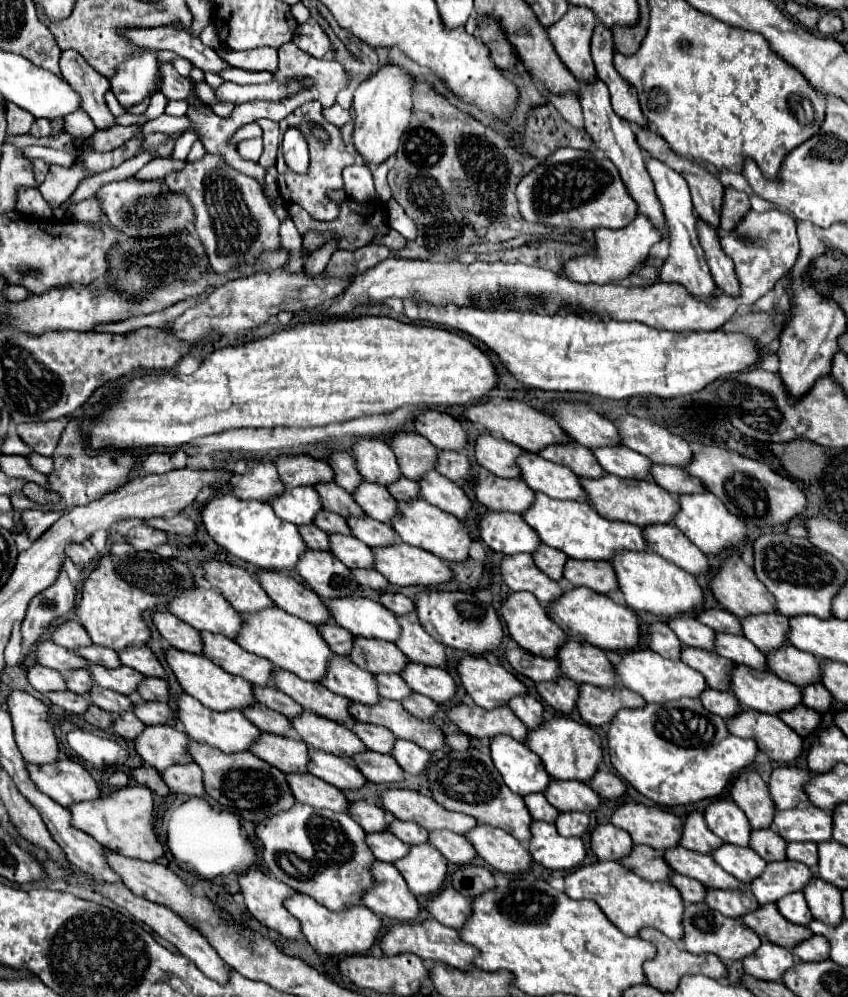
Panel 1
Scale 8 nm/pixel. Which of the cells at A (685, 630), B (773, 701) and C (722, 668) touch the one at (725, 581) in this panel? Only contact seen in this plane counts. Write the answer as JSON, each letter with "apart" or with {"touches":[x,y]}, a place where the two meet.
{"A":"apart","B":"apart","C":"apart"}

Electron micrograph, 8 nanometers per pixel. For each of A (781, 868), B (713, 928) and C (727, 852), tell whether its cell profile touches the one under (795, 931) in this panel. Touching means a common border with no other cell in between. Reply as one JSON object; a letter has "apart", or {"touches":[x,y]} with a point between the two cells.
{"A":{"touches":[767,903]},"B":{"touches":[750,929]},"C":"apart"}

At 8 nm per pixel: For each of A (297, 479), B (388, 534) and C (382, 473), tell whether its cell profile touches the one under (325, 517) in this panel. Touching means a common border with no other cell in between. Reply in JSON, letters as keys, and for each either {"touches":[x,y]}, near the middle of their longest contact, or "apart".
{"A":"apart","B":{"touches":[348,524]},"C":"apart"}

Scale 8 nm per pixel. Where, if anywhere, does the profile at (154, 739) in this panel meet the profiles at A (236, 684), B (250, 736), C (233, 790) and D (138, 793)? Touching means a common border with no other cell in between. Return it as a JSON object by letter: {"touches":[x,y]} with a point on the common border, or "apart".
{"A":"apart","B":{"touches":[183,731]},"C":{"touches":[188,752]},"D":"apart"}

